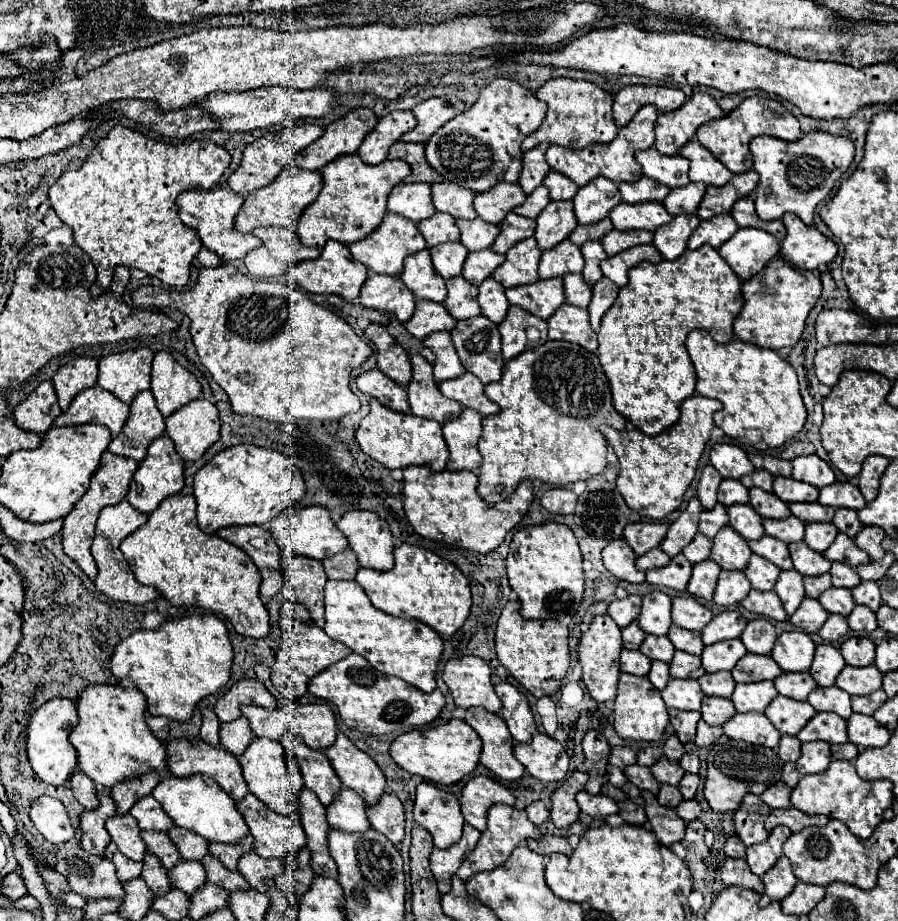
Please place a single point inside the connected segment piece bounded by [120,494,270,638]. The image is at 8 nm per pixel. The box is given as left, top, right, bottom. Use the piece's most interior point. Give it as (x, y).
(170, 552)

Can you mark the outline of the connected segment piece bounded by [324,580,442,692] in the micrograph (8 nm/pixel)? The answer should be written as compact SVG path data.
M328 580L326 588L324 588L324 596L326 596L326 626L324 626L324 630L330 638L346 644L352 652L364 656L382 674L398 676L422 692L432 692L436 688L434 674L436 674L436 666L442 656L442 638L438 636L438 632L434 632L430 626L426 626L422 622L408 620L408 618L394 618L394 616L384 614L382 610L374 608L372 602L368 600L366 592L362 590L362 586L358 586L354 580L352 582Z

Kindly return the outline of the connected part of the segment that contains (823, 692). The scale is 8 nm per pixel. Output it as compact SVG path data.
M836 686L830 688L816 688L810 696L808 702L814 706L816 712L836 712L838 716L842 716L844 720L848 720L852 716L852 708L850 708L850 694L842 692Z

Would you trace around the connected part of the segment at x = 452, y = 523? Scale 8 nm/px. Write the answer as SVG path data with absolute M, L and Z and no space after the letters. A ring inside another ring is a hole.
M428 466L404 468L404 512L412 528L430 540L456 544L466 550L492 552L504 542L504 536L526 516L532 502L532 480L518 484L508 500L494 506L484 502L476 492L476 474L468 470L430 472Z

